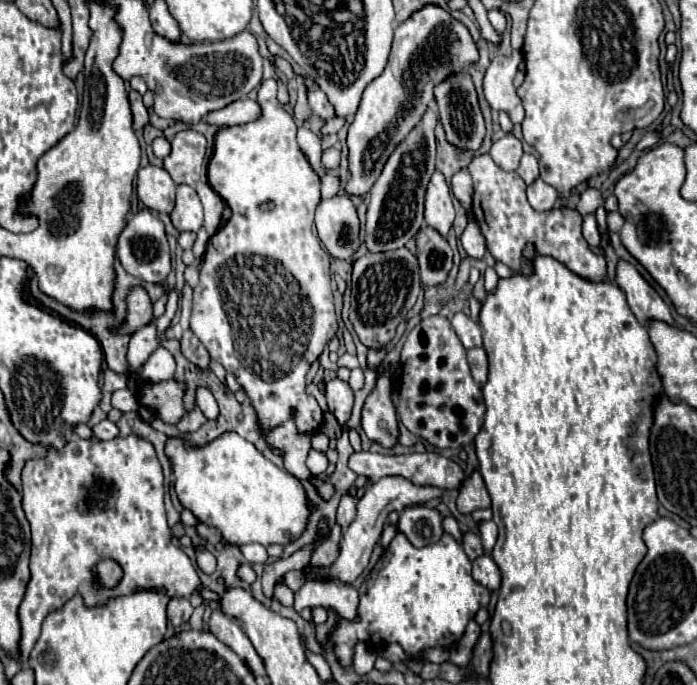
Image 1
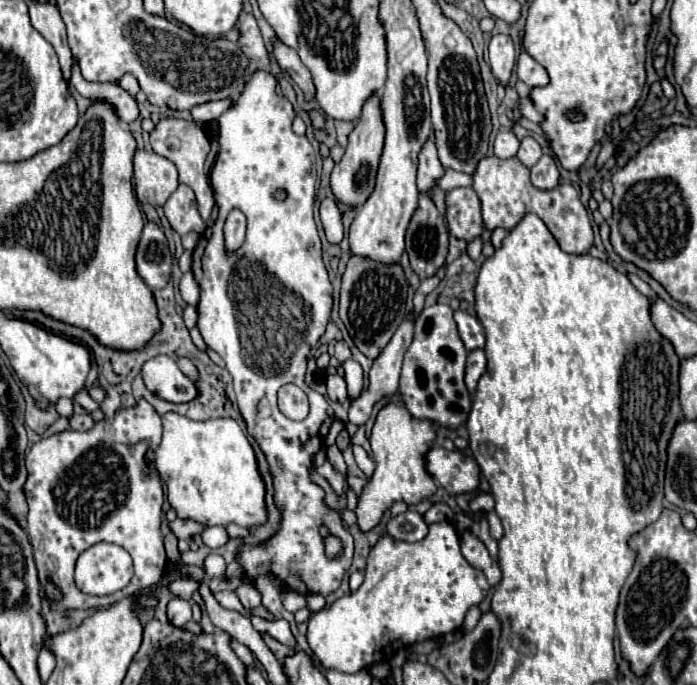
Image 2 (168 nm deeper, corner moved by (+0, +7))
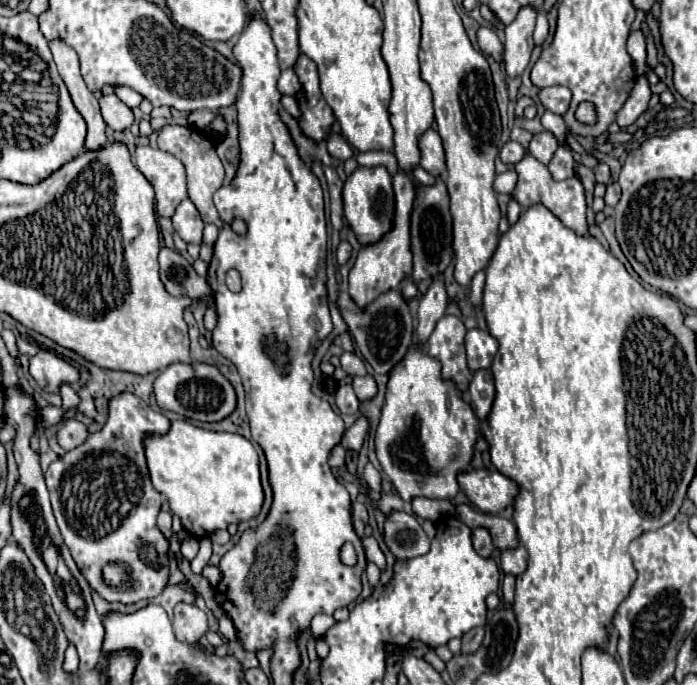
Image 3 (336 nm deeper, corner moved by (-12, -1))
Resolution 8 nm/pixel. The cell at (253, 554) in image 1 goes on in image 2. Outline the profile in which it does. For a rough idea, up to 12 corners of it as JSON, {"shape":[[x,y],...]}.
{"shape":[[206,527],[202,541],[216,549],[228,541],[224,527]]}

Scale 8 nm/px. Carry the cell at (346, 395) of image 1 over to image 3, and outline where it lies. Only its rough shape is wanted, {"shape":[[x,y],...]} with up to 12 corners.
{"shape":[[350,384],[340,385],[334,397],[346,415],[356,413],[360,401]]}

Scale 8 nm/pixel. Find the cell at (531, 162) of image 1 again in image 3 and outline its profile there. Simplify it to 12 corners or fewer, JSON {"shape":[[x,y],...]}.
{"shape":[[550,131],[534,135],[528,153],[548,165],[558,141]]}

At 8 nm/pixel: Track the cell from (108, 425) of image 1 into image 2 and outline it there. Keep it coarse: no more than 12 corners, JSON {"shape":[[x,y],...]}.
{"shape":[[88,413],[72,415],[74,431],[88,431],[94,425]]}

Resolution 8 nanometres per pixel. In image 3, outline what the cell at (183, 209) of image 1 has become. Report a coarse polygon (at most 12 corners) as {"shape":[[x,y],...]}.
{"shape":[[184,199],[172,217],[176,233],[200,245],[204,221]]}

